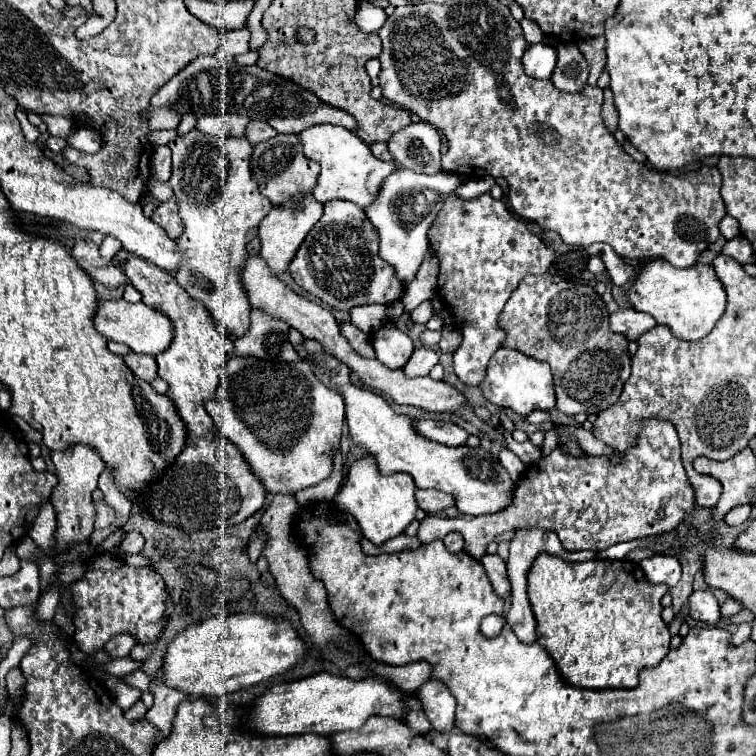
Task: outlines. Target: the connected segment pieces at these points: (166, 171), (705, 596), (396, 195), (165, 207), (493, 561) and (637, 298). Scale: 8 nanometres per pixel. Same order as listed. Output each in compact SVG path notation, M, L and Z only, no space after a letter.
M169 146L155 148L155 152L151 156L151 174L159 182L167 182L171 178L171 150L169 150Z
M709 590L693 592L689 598L689 614L693 620L701 620L707 624L717 624L719 616L719 602Z
M399 168L399 172L391 174L387 182L383 182L383 194L379 194L379 202L373 202L365 214L371 220L371 224L379 232L379 258L383 258L387 264L393 266L397 280L407 288L419 268L421 262L429 250L427 246L427 226L435 220L435 214L441 210L445 196L459 188L463 182L453 172L439 172L433 176L427 174L415 174L411 170Z
M175 198L163 202L153 214L153 220L163 226L171 238L179 238L183 234L183 220L179 216L179 204Z
M493 554L493 556L483 556L479 562L487 570L487 576L489 576L489 582L493 586L495 594L501 596L503 600L509 600L511 598L511 584L509 584L509 578L507 578L505 560L501 556Z
M665 260L649 262L627 292L635 310L651 314L657 324L665 324L683 340L697 340L707 336L727 306L727 294L721 286L713 266L695 264L689 268L675 268Z

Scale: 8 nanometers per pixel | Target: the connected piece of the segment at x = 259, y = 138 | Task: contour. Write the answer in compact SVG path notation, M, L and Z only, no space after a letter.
M253 120L253 122L249 122L249 126L247 126L247 130L245 130L245 136L247 136L247 140L255 146L255 144L259 144L259 142L263 142L263 140L269 140L269 138L277 136L277 132L275 132L271 126L267 126L267 122Z

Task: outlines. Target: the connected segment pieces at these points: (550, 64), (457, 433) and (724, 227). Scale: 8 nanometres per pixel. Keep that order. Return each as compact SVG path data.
M531 44L527 54L523 56L525 74L537 80L549 80L557 66L557 50L549 44Z
M415 420L415 426L417 430L435 440L435 442L441 442L441 444L447 444L447 446L461 446L467 442L469 434L459 428L457 424L449 424L449 422L439 422L439 420Z
M725 214L723 220L719 222L719 230L721 230L721 236L727 238L727 240L739 236L739 232L741 232L741 230L739 230L739 222L737 222L733 216L729 216L729 214Z

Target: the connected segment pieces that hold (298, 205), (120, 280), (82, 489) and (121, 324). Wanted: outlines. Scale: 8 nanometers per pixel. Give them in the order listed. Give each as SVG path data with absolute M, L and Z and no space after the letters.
M313 194L303 196L303 200L299 202L299 198L295 198L291 202L291 210L289 204L287 206L273 206L273 210L267 214L267 218L261 222L259 226L259 240L261 240L261 258L269 264L271 270L275 270L275 274L281 274L287 270L291 258L295 256L297 248L301 246L301 242L305 240L305 236L309 234L309 230L313 228L313 224L321 218L323 214L323 204L315 200Z
M75 242L71 250L79 266L83 266L83 270L87 270L91 278L101 282L103 286L117 288L129 284L123 270L99 254L99 246L95 242Z
M75 444L59 452L51 452L51 460L57 468L59 484L53 490L51 502L57 510L57 532L55 532L55 552L67 548L73 542L85 542L93 532L95 508L91 502L91 492L97 488L97 478L105 470L105 462L95 452L95 448L85 444Z
M101 300L99 308L97 308L97 316L95 316L95 328L101 334L105 334L109 340L127 344L135 354L149 354L149 356L163 354L175 338L171 320L163 312L151 308L143 302L131 304L125 300L107 300L107 302Z

